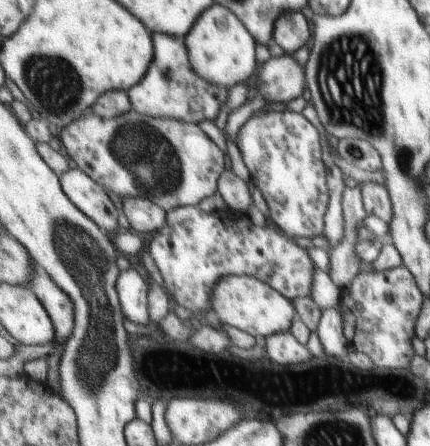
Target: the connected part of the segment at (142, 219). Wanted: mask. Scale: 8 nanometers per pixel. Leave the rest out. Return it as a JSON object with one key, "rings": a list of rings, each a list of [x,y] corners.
{"rings":[[[124,197],[122,211],[128,218],[133,233],[157,233],[168,223],[169,212],[156,205],[152,199]]]}

